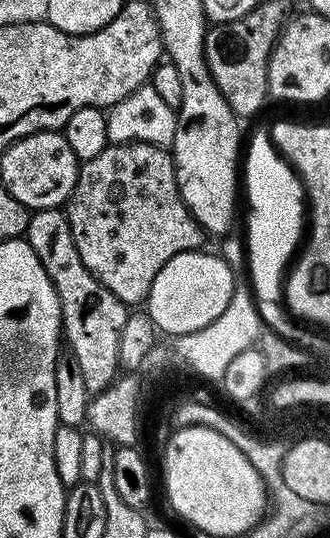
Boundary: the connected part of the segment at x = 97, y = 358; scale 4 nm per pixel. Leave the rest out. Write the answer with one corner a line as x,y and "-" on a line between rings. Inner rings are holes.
41,213
35,219
35,246
37,255
43,257
43,265
47,265
49,275
55,277
55,285
59,287
61,299
65,302
65,343
64,350
67,352
67,359
73,363
72,370
79,373
79,381
83,381
83,389
87,393
90,401
97,401
97,398
115,383
113,378
113,370
115,369
115,349
119,342
119,329
123,329
123,321
125,320
126,308
121,306
119,301
115,301
115,297
111,297
111,293
107,293
103,289
103,285
99,285
99,281
95,281
95,277
91,277
91,273
87,273
87,269
83,269
83,264
79,262
79,257
75,253
75,249
69,243
69,234
67,233
67,221
64,214
61,213

